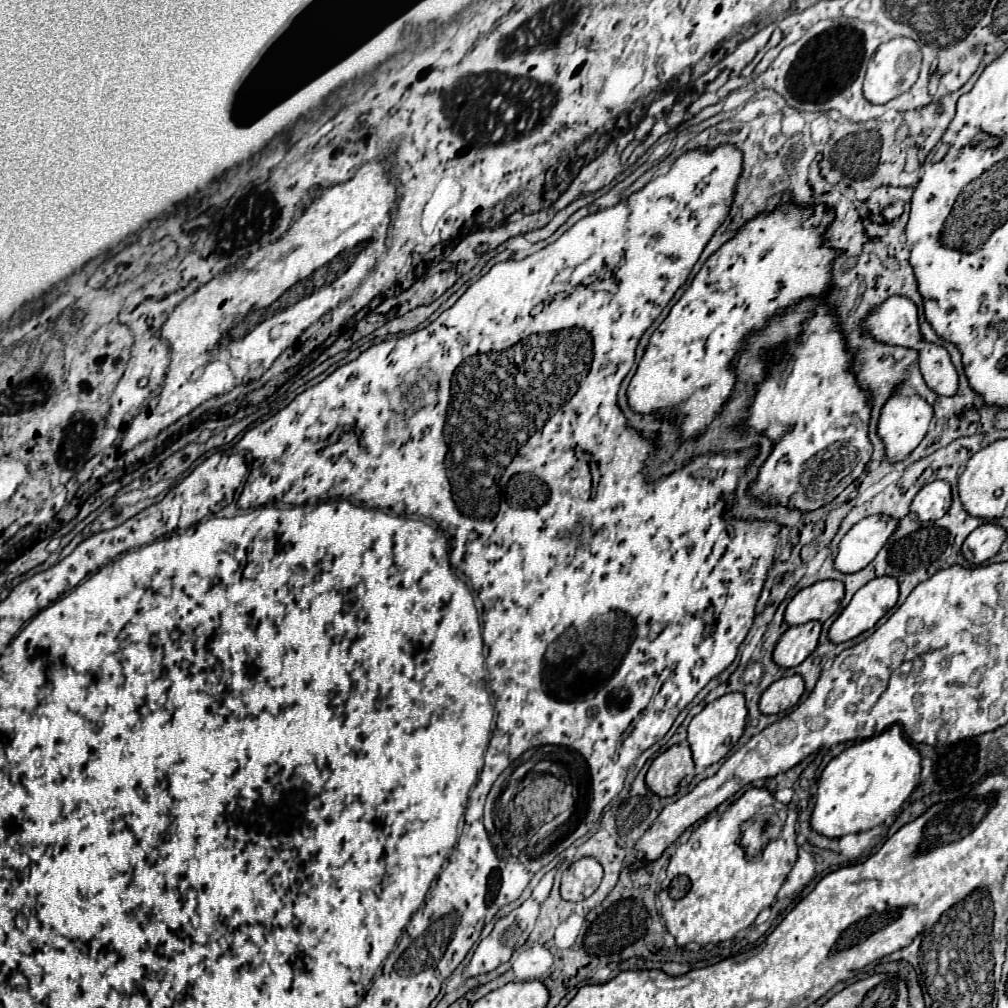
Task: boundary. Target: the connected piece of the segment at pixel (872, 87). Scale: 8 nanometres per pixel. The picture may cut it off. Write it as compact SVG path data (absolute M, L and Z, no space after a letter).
M895 37L891 41L885 41L879 45L877 53L869 61L865 83L863 83L863 93L871 103L877 103L877 105L887 103L899 97L901 93L905 93L907 89L911 89L911 85L917 81L919 69L921 69L921 49L917 47L913 39Z

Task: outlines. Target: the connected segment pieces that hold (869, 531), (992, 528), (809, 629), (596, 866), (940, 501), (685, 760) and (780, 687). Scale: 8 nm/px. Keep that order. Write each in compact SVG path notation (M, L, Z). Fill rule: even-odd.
M871 515L861 519L841 539L835 567L841 573L857 573L865 569L883 549L887 539L897 531L897 527L899 521L889 515Z
M987 523L987 525L981 525L977 527L963 543L961 547L961 553L965 555L965 559L973 565L981 565L983 561L991 559L999 547L1003 545L1005 541L1005 529L999 527L999 525L993 525L993 523Z
M819 621L789 627L773 651L773 661L783 669L801 665L817 649L819 633L821 633Z
M583 857L569 865L561 877L561 897L567 901L587 899L597 885L601 883L603 869L601 863L593 857Z
M947 481L927 483L913 499L911 509L917 513L919 521L941 519L951 507L951 485Z
M673 745L659 755L647 771L647 787L659 797L671 797L687 787L695 777L695 765L689 745Z
M801 675L781 677L779 681L775 681L773 685L769 685L765 689L765 693L761 695L761 701L759 701L759 709L765 715L785 713L797 705L803 691L805 691L805 683L803 683Z

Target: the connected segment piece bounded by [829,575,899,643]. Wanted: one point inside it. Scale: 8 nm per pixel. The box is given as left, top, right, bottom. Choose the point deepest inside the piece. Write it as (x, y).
(872, 601)

